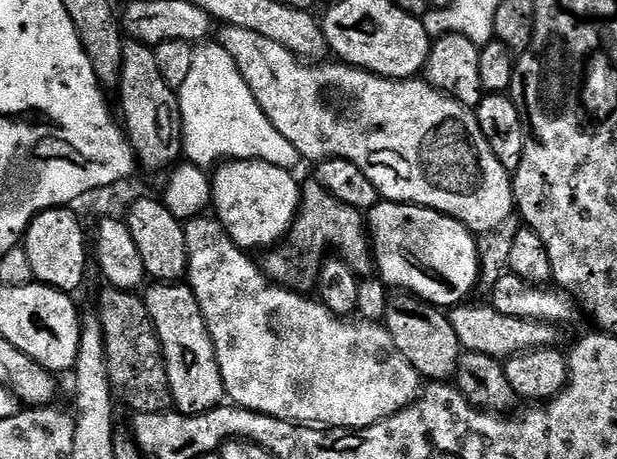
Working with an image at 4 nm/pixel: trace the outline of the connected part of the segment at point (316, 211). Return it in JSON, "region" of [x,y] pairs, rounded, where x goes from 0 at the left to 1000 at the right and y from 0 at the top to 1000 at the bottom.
{"region":[[[501,388],[501,394],[486,403],[488,444],[481,451],[481,471],[468,497],[468,510],[447,536],[438,538],[428,551],[429,566],[421,569],[425,593],[436,603],[444,621],[467,627],[489,641],[499,638],[512,621],[514,599],[520,593],[520,577],[530,564],[527,547],[541,540],[545,556],[562,571],[574,593],[580,597],[596,595],[601,584],[601,514],[595,503],[595,479],[580,453],[562,449],[562,440],[549,440],[543,423],[536,423],[520,403],[514,390]]]}

